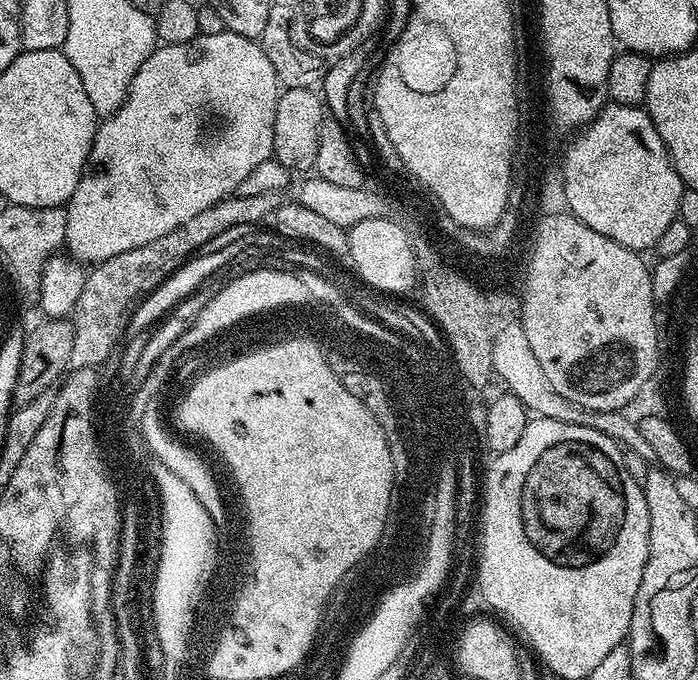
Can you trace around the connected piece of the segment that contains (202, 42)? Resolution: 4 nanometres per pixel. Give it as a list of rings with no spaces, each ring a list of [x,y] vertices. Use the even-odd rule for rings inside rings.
[[[225,30],[222,34],[206,34],[195,36],[190,42],[181,44],[160,44],[142,62],[138,74],[134,74],[134,82],[130,82],[130,90],[118,111],[112,113],[97,127],[96,137],[88,155],[86,175],[78,182],[74,194],[66,205],[66,252],[72,260],[84,266],[95,266],[104,260],[114,258],[114,254],[126,254],[126,250],[134,250],[134,246],[146,246],[146,242],[154,242],[154,238],[162,238],[162,234],[170,234],[174,226],[182,226],[182,222],[190,222],[194,214],[202,214],[210,206],[220,200],[227,200],[252,170],[258,170],[267,160],[273,159],[272,147],[276,141],[276,111],[282,85],[278,74],[274,74],[274,65],[266,58],[263,47],[257,41],[246,38],[242,34],[234,34]]]

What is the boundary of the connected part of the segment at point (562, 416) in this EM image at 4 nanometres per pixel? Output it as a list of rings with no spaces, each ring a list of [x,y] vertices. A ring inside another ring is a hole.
[[[512,320],[512,323],[502,327],[497,333],[495,331],[490,343],[493,373],[500,376],[505,382],[507,391],[515,394],[519,401],[527,406],[529,413],[562,422],[572,422],[574,425],[590,426],[600,433],[606,433],[612,440],[624,446],[642,445],[641,435],[629,423],[623,411],[590,412],[578,407],[577,404],[566,402],[560,394],[554,393],[553,388],[546,381],[546,374],[543,374],[538,358],[534,357],[534,352],[530,349],[530,342],[527,341],[525,330],[519,321]]]

